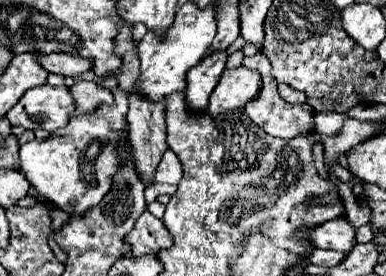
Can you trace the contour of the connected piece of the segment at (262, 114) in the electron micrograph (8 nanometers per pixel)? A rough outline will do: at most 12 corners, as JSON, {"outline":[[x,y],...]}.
{"outline":[[265,54],[243,60],[263,78],[247,114],[267,134],[295,138],[313,132],[313,108],[277,94]]}

